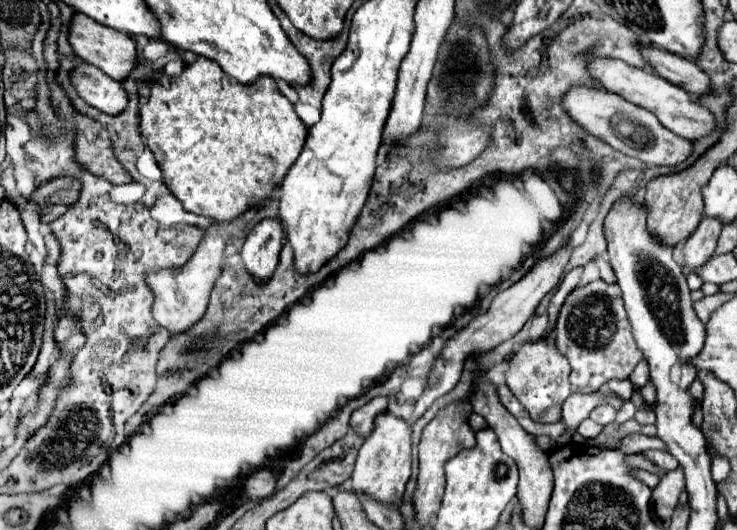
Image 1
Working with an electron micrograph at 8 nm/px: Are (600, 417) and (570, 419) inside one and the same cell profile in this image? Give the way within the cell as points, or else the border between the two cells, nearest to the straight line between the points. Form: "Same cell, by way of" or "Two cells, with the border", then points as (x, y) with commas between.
Two cells, with the border (591, 414), (592, 409), (595, 409), (598, 405), (604, 404), (606, 402), (611, 403), (618, 411)

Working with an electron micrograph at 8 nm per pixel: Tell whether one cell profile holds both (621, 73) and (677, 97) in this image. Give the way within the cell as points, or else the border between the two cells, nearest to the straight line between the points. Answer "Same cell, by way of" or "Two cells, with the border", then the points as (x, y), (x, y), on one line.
Same cell, by way of (629, 85), (677, 96)

